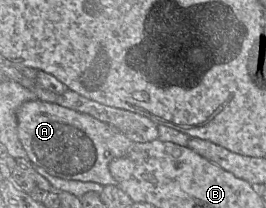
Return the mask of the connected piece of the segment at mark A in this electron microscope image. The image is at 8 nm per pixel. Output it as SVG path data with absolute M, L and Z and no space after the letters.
M39 99L24 102L18 108L16 118L19 140L32 165L67 181L115 185L109 163L125 156L134 144L116 128L89 114Z

